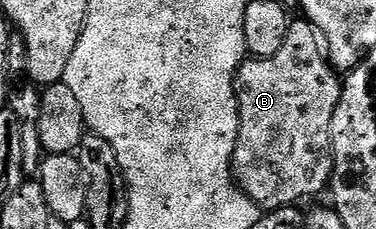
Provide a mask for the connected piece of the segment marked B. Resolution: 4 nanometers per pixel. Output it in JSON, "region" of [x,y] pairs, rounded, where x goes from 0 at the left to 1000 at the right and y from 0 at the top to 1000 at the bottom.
{"region":[[[798,74],[793,92],[769,96],[761,179],[750,192],[750,214],[729,231],[729,249],[715,258],[684,258],[678,249],[652,253],[649,275],[628,323],[628,432],[638,445],[638,620],[633,629],[633,725],[622,764],[636,808],[676,882],[681,882],[705,926],[734,921],[742,904],[774,904],[795,891],[795,869],[819,869],[827,852],[840,852],[851,830],[870,821],[883,790],[883,742],[888,738],[888,686],[883,681],[883,533],[888,528],[888,476],[899,476],[904,402],[910,393],[910,345],[891,293],[872,271],[867,210],[851,166],[835,105],[816,83]]]}

